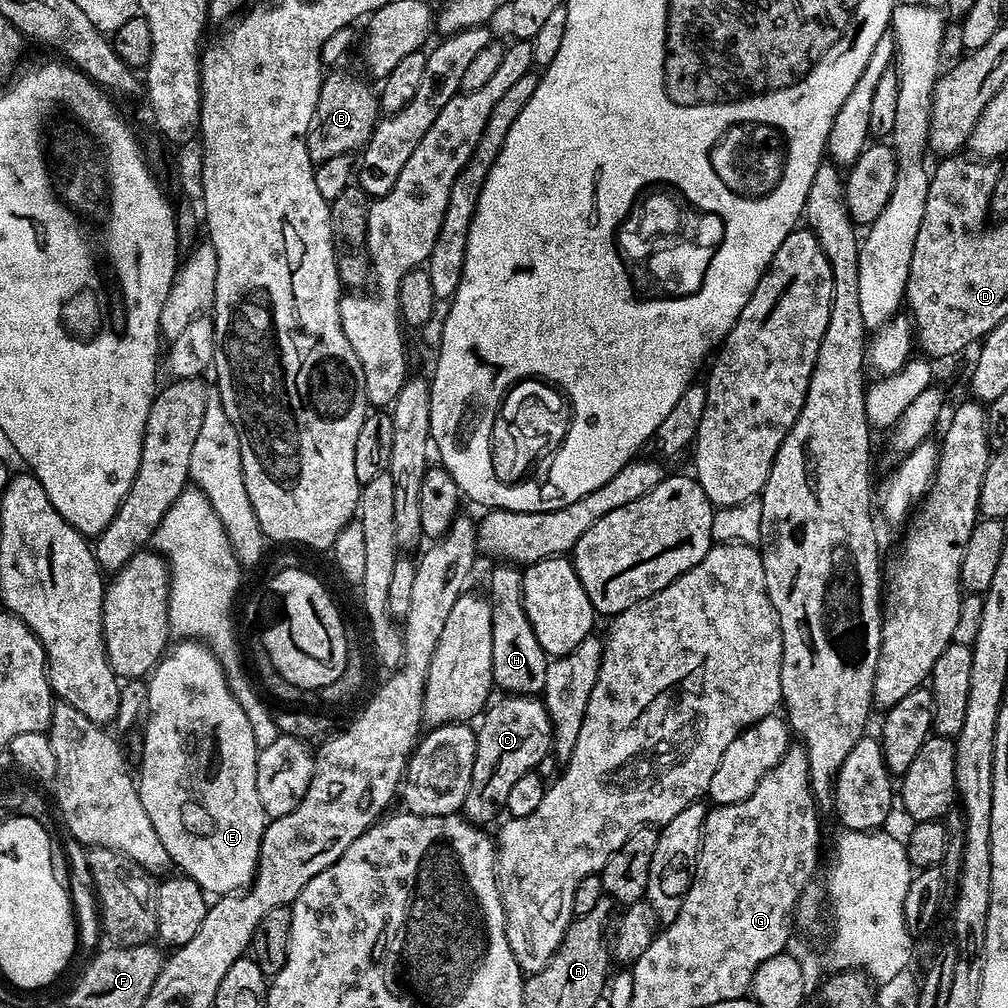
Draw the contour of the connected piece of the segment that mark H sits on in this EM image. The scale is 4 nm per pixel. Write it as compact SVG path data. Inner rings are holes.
M507 562L495 565L496 569L488 576L486 595L492 613L490 614L490 639L492 646L492 683L501 693L514 696L536 696L543 693L546 682L549 656L544 653L538 642L538 634L534 634L534 626L530 626L530 618L526 614L524 595L522 594L523 571Z

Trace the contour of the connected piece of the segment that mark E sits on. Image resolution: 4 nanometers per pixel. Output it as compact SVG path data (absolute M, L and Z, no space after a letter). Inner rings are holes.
M184 640L177 644L180 645L176 649L173 647L161 659L146 680L148 683L148 725L145 726L144 732L142 731L144 748L138 754L138 760L140 760L138 787L142 806L146 806L146 814L150 814L150 822L154 822L154 830L162 846L166 846L173 865L183 875L192 877L192 880L198 882L198 886L203 888L205 893L236 894L247 889L252 882L252 877L256 875L256 865L260 863L260 843L266 823L262 802L258 802L258 782L256 781L258 749L254 742L254 730L250 730L250 718L246 718L246 710L238 706L238 698L234 698L228 685L228 675L224 673L224 668L218 662L212 649L207 644L194 640Z

